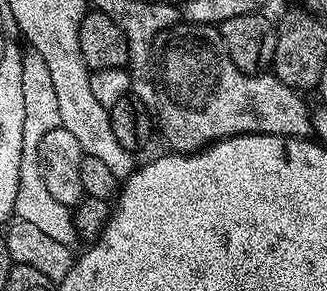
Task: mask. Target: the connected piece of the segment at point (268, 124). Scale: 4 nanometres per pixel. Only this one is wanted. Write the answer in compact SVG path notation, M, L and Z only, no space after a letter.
M181 21L178 26L163 32L157 40L157 86L153 115L157 120L158 134L160 131L170 145L168 148L176 154L201 151L219 139L234 135L310 136L311 113L302 97L298 90L283 84L275 74L241 73L225 49L218 26Z

